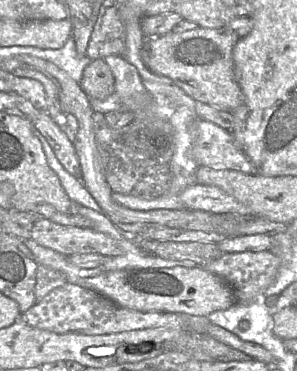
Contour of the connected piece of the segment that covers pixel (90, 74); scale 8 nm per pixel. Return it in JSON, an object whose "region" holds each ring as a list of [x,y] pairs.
{"region":[[[103,59],[90,61],[83,70],[79,84],[89,99],[103,100],[115,93],[114,77]]]}

